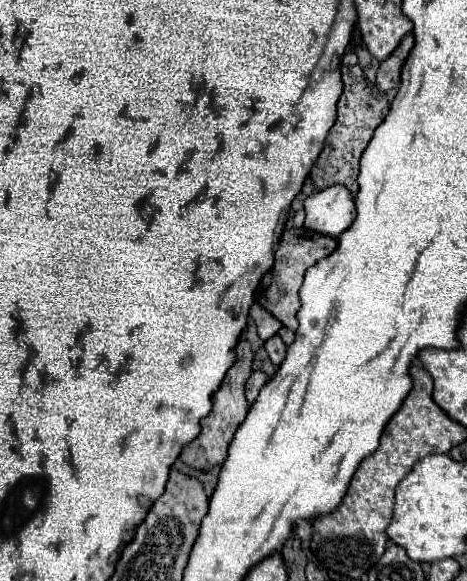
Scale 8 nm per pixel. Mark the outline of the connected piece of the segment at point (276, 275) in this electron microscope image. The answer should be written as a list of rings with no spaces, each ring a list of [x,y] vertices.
[[[290,228],[284,232],[280,246],[274,254],[274,268],[264,274],[264,278],[260,280],[260,286],[256,288],[256,302],[266,308],[270,314],[274,314],[274,318],[278,318],[282,322],[282,326],[290,328],[292,332],[296,332],[298,328],[298,320],[296,320],[296,312],[300,308],[300,298],[298,298],[298,290],[302,286],[302,278],[304,272],[314,266],[318,260],[326,258],[334,248],[338,246],[338,242],[334,238],[328,238],[324,234],[306,230],[306,228]]]

